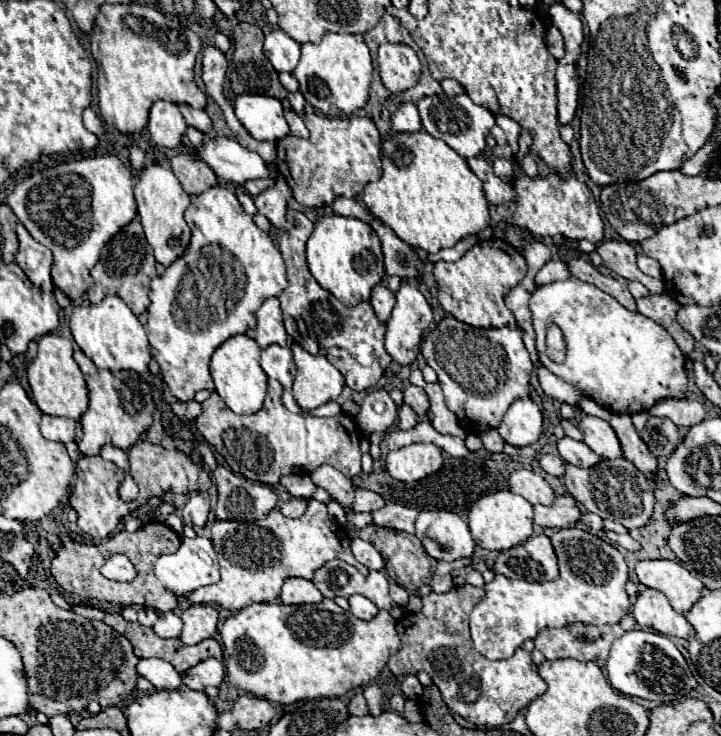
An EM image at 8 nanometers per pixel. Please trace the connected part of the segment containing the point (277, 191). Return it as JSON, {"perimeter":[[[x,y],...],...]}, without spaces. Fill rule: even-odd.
{"perimeter":[[[279,176],[273,188],[267,188],[259,196],[255,196],[255,206],[259,214],[263,214],[275,228],[287,230],[289,224],[285,220],[285,210],[287,210],[289,198],[291,198],[291,188],[283,180],[283,176]]]}

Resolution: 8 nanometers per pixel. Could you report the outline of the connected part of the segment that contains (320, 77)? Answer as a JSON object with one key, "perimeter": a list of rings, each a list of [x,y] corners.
{"perimeter":[[[327,32],[319,44],[303,44],[301,58],[293,76],[299,80],[299,92],[305,100],[325,116],[349,116],[363,108],[369,98],[371,84],[371,54],[363,38],[355,34],[333,34]]]}

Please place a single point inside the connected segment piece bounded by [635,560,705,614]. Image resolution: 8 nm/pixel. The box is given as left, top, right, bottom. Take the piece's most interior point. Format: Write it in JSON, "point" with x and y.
{"point":[682,588]}

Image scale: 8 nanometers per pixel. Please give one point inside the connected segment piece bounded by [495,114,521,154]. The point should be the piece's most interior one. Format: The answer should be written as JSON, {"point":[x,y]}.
{"point":[510,127]}

